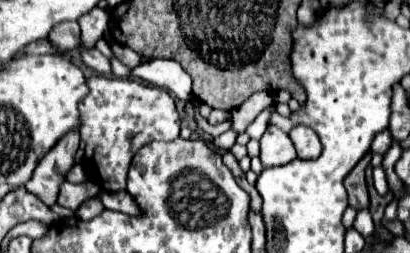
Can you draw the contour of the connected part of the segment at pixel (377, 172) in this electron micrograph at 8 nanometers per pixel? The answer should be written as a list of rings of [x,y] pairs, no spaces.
[[[382,166],[374,168],[374,187],[382,196],[390,191],[388,182],[386,182],[386,176],[384,176],[384,170],[382,170]]]

